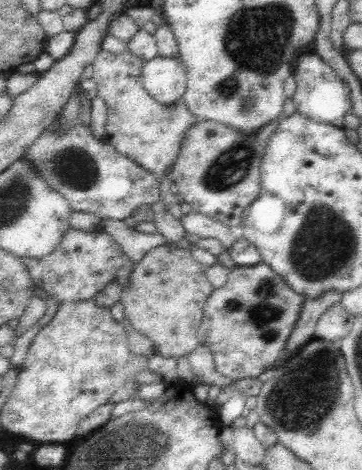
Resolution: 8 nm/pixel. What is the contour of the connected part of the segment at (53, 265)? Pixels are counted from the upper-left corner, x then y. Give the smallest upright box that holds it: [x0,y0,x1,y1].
[23,227,135,304]

